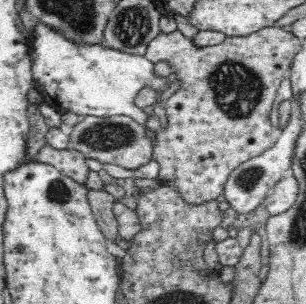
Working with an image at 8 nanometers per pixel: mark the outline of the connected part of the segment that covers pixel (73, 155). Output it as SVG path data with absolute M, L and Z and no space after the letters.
M45 144L39 150L37 157L39 157L39 162L58 168L61 174L79 182L79 184L87 183L87 174L90 169L85 163L87 157L82 152L73 148L55 150L52 146Z

